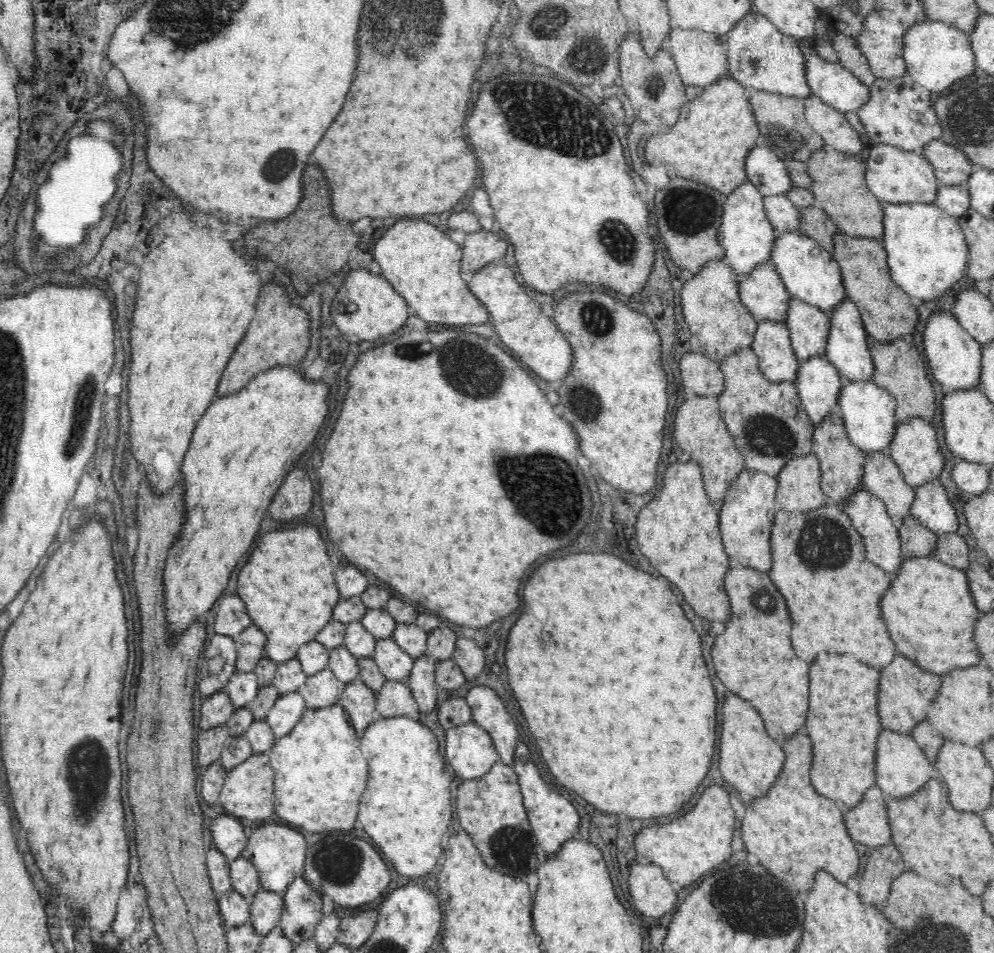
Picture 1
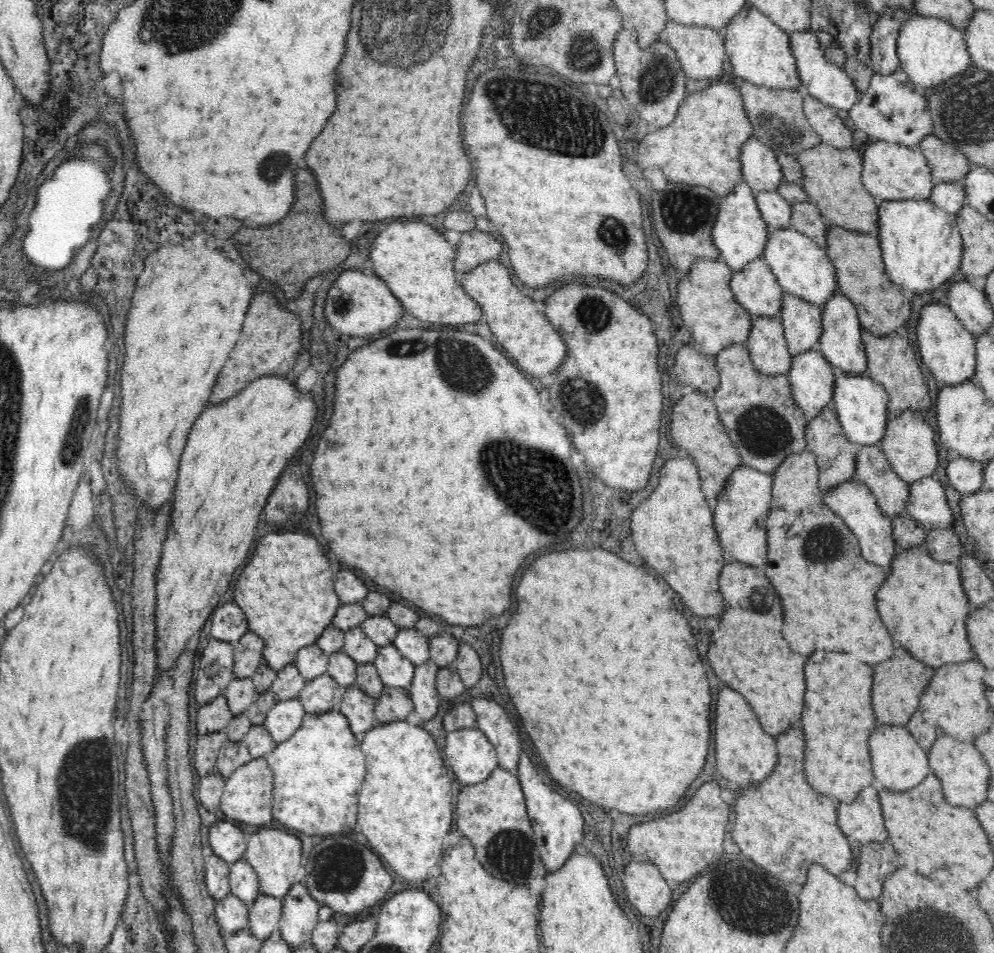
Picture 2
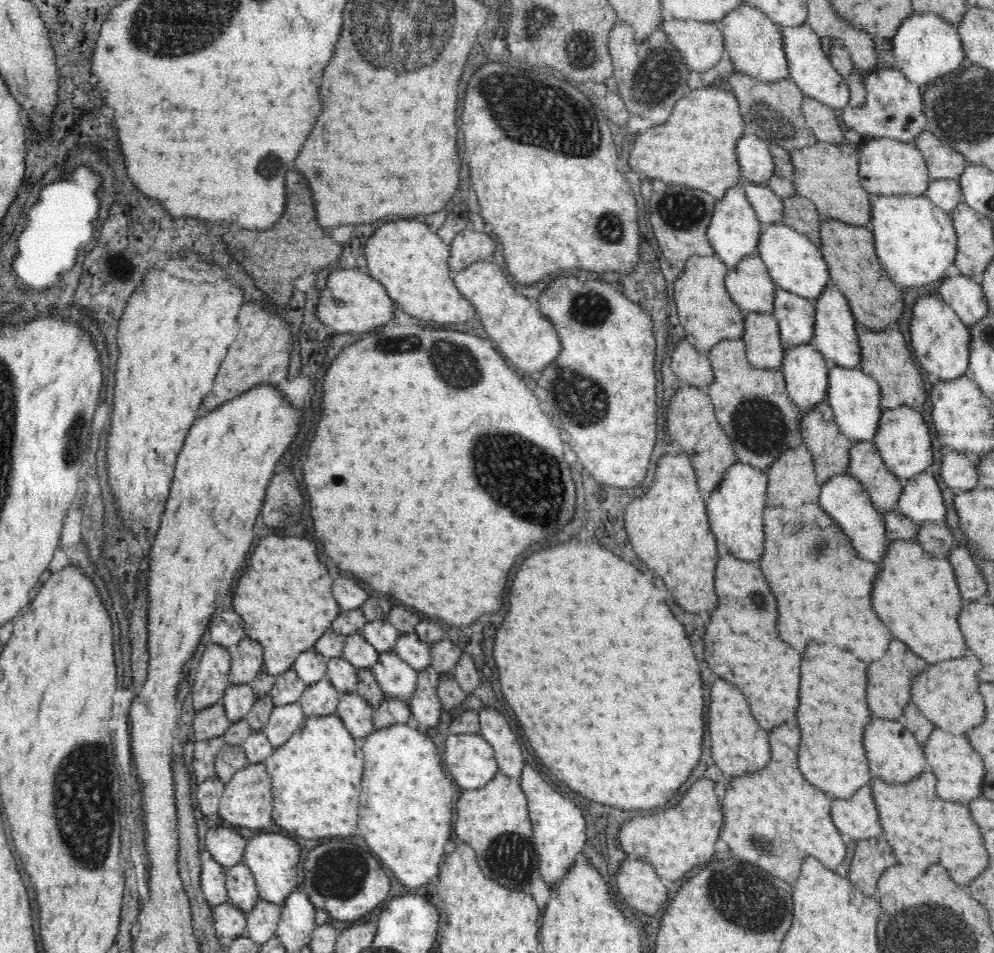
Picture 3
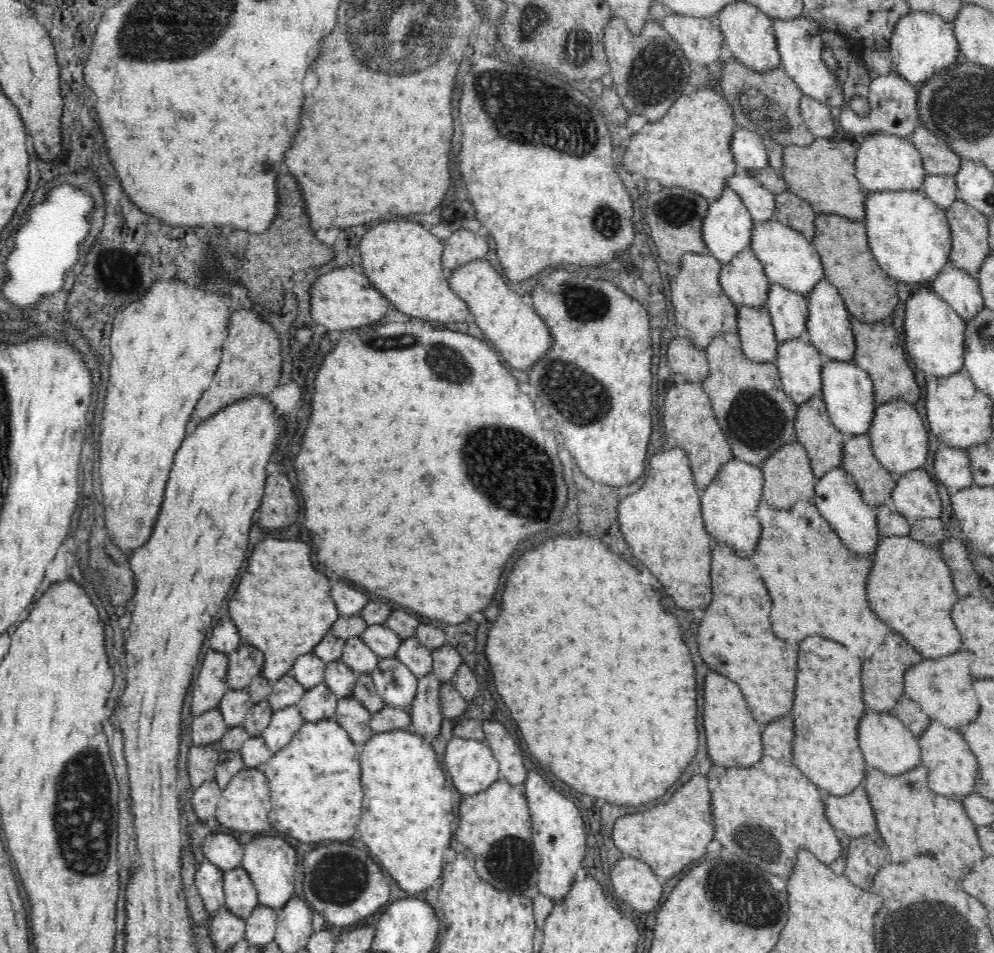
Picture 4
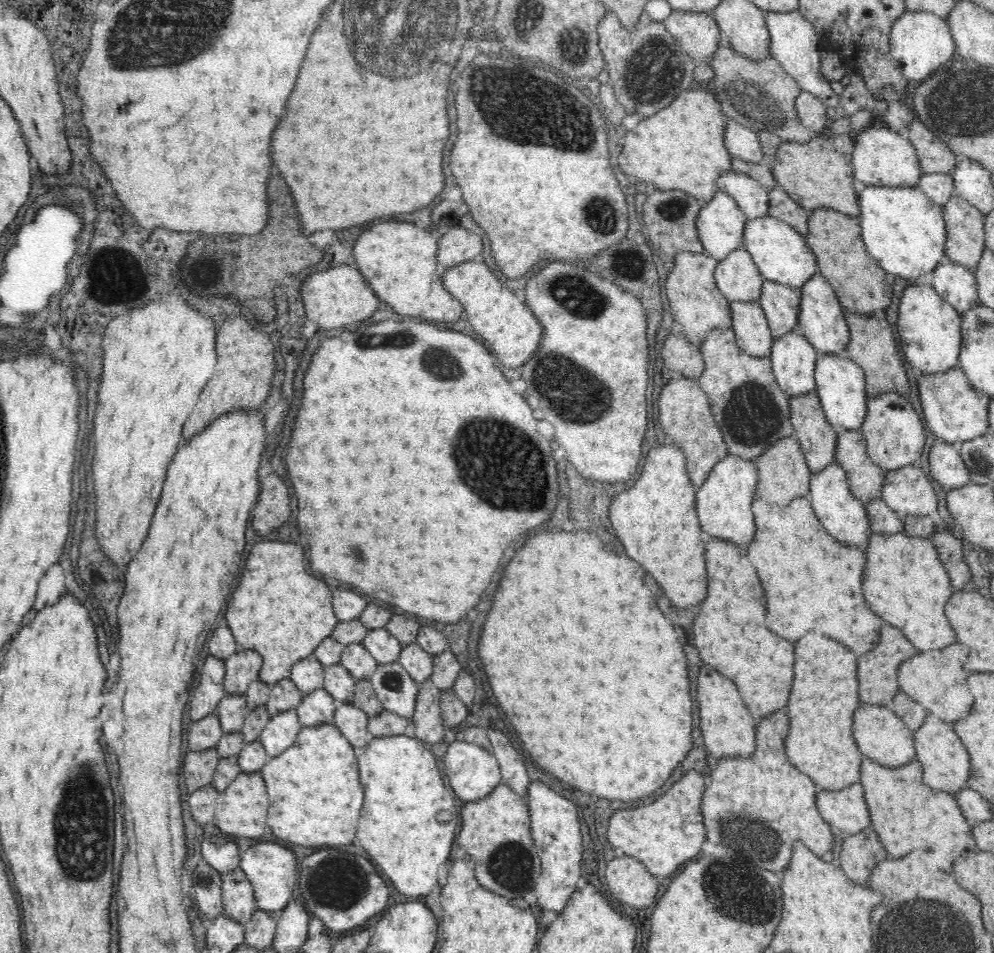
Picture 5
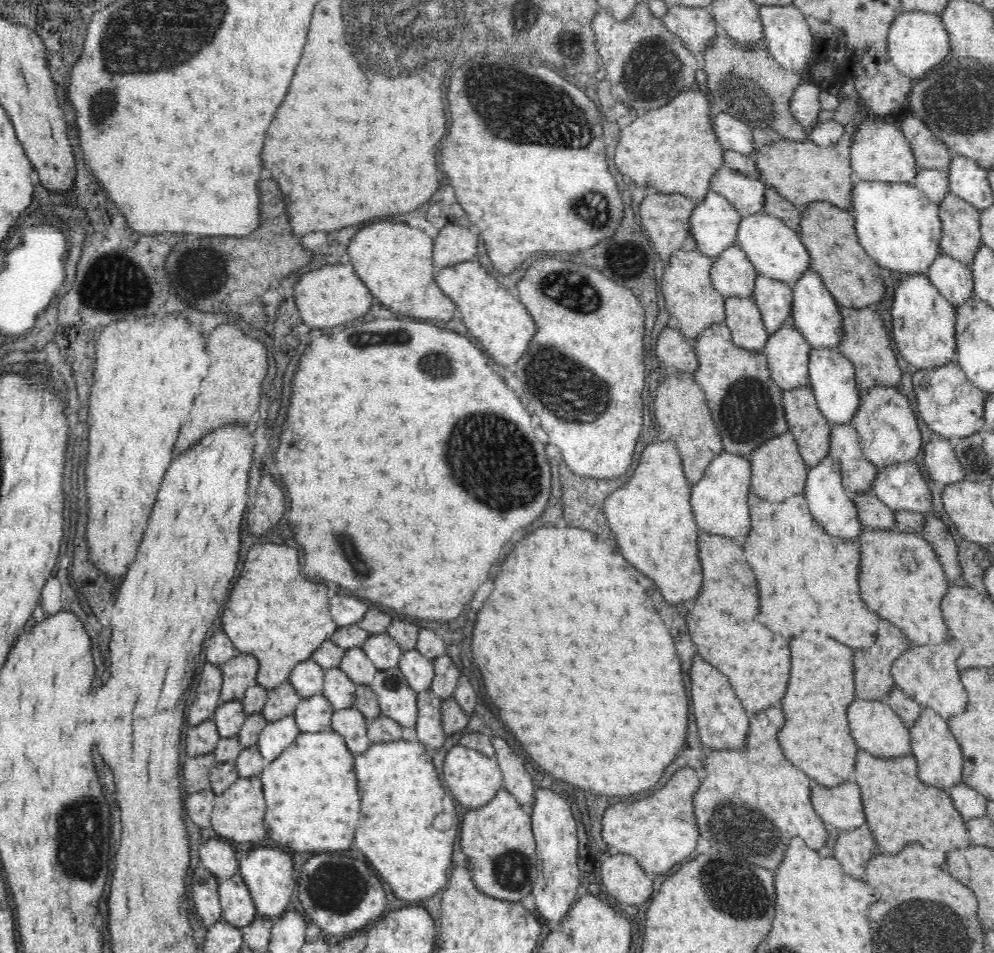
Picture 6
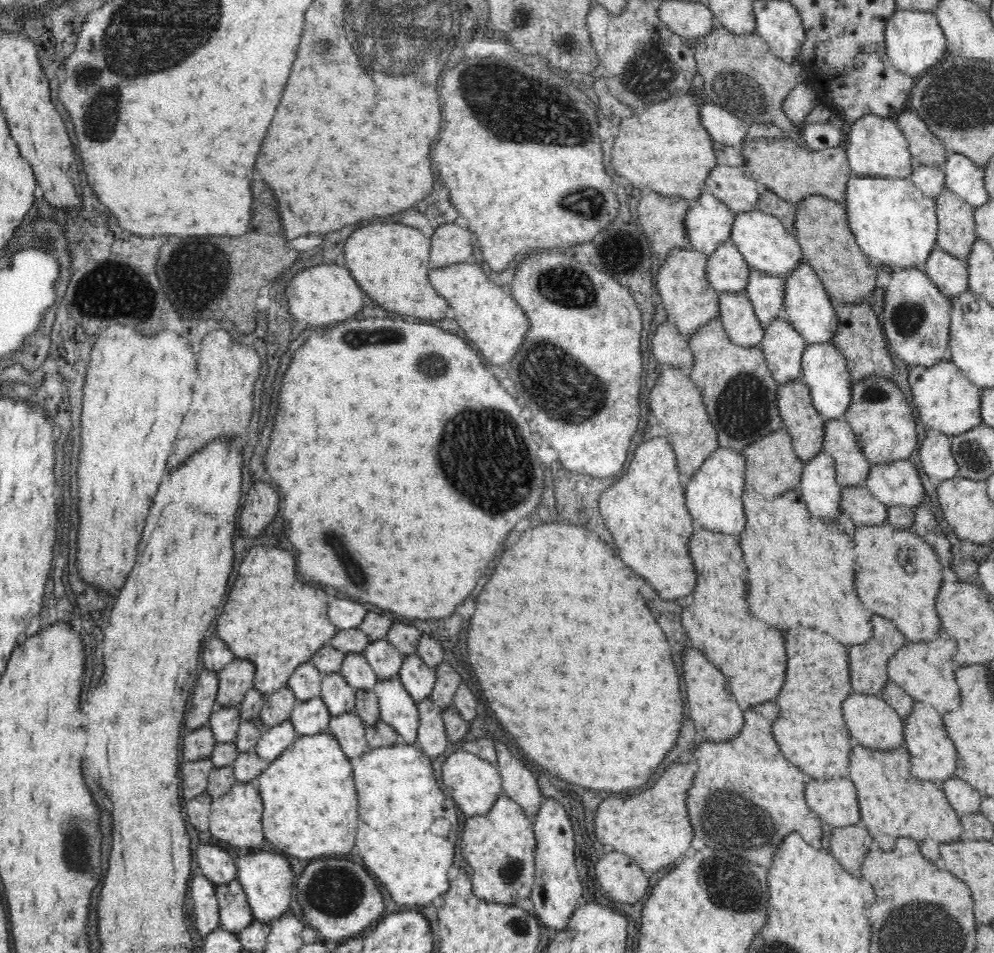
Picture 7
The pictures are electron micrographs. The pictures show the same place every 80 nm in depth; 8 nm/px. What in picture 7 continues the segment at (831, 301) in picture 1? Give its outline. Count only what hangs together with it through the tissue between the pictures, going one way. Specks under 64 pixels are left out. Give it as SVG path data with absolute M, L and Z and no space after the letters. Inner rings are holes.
M754 210L735 215L731 240L752 269L761 270L783 280L799 263L804 262L802 249L794 231L788 230L779 218L762 211Z

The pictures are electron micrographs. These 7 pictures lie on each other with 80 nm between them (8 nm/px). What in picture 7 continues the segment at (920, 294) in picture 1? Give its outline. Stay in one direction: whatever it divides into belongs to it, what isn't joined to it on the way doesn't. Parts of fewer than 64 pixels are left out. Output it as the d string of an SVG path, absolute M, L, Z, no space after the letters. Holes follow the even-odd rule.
M852 172L847 180L846 198L847 222L854 233L859 247L866 256L876 263L884 263L894 268L924 268L930 253L937 248L937 228L939 225L933 196L925 195L910 179L883 179L864 177Z

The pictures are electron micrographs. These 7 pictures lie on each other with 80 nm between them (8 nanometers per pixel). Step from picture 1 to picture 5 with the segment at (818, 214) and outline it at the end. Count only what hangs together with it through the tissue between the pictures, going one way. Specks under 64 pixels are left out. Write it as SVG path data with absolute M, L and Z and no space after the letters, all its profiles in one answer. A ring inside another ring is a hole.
M781 187L769 191L769 215L789 224L802 236L807 236L807 222L811 211L792 200L792 197Z

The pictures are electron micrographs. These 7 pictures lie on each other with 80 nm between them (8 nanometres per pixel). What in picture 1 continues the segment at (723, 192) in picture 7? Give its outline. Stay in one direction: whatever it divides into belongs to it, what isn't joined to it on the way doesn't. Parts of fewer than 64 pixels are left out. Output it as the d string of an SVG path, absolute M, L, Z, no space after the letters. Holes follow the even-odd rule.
M766 195L763 198L763 209L778 234L786 231L800 231L800 208L788 197Z

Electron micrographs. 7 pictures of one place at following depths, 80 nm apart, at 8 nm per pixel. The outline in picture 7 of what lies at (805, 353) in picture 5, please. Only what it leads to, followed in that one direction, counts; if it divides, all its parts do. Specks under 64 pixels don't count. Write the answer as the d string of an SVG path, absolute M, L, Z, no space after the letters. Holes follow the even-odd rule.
M776 319L765 329L759 347L780 386L802 379L802 355L807 345L804 337L784 320Z

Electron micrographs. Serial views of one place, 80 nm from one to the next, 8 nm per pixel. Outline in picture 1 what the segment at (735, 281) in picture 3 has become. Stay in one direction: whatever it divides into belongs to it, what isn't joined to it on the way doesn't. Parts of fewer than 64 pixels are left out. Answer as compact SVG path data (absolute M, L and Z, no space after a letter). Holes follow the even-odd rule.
M771 262L758 263L749 275L740 277L739 297L743 305L751 311L752 316L757 321L772 321L785 324L792 296L787 291L778 271Z

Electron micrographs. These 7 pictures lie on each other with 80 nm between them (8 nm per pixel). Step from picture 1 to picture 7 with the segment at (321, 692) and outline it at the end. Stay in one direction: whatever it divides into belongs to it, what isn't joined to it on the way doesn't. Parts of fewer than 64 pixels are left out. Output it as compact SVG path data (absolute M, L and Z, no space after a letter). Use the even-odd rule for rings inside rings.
M319 695L308 701L298 702L290 719L298 736L310 736L328 732L331 718L326 703Z

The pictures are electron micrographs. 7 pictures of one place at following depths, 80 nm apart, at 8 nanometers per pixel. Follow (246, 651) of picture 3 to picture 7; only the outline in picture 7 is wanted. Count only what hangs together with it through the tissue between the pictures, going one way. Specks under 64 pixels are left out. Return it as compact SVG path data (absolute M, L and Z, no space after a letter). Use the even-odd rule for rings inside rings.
M234 658L217 672L219 691L217 707L237 706L245 697L246 691L253 687L255 664L246 658Z

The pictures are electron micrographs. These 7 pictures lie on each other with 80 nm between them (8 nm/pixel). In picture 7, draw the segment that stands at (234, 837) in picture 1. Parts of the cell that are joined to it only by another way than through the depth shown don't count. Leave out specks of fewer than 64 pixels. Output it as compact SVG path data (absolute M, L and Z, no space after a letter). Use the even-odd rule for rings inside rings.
M200 843L197 849L198 866L202 869L204 877L212 882L212 885L222 885L237 878L234 858L220 844Z

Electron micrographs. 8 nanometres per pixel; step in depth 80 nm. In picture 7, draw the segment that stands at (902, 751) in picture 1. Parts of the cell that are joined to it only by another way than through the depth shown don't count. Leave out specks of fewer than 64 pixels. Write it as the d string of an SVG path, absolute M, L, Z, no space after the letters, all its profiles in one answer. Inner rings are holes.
M852 692L842 703L842 712L851 736L851 743L870 748L875 751L893 751L905 746L903 727L904 720L881 697Z

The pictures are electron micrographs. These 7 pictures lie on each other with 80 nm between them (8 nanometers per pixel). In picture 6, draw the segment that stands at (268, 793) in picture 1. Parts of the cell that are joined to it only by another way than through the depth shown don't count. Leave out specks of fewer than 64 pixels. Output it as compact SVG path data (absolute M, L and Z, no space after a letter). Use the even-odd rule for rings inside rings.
M239 776L224 792L218 796L211 816L211 826L224 839L237 843L258 843L266 836L265 812L266 799L263 796L263 784L258 776L242 778Z

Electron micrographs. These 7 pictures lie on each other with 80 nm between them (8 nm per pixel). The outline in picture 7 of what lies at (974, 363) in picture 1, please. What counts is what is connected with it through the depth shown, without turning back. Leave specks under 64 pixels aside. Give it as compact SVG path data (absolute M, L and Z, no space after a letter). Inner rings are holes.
M907 268L892 273L892 282L886 288L882 325L889 346L898 358L916 366L932 367L949 360L951 301L932 282L924 269Z

